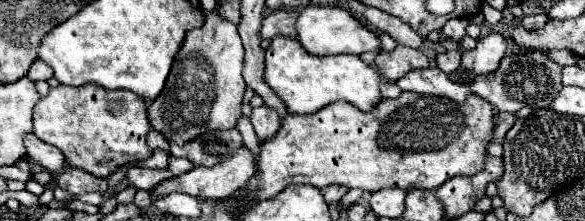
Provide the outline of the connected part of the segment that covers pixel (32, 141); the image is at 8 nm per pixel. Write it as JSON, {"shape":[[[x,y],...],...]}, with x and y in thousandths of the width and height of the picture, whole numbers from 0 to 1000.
{"shape":[[[46,597],[46,606],[43,606],[39,652],[43,652],[43,670],[46,670],[46,706],[50,706],[56,733],[70,742],[77,769],[97,787],[97,778],[104,778],[104,769],[111,760],[111,715],[108,715],[108,697],[104,697],[94,661],[84,661],[84,652],[70,643],[56,597]]]}

